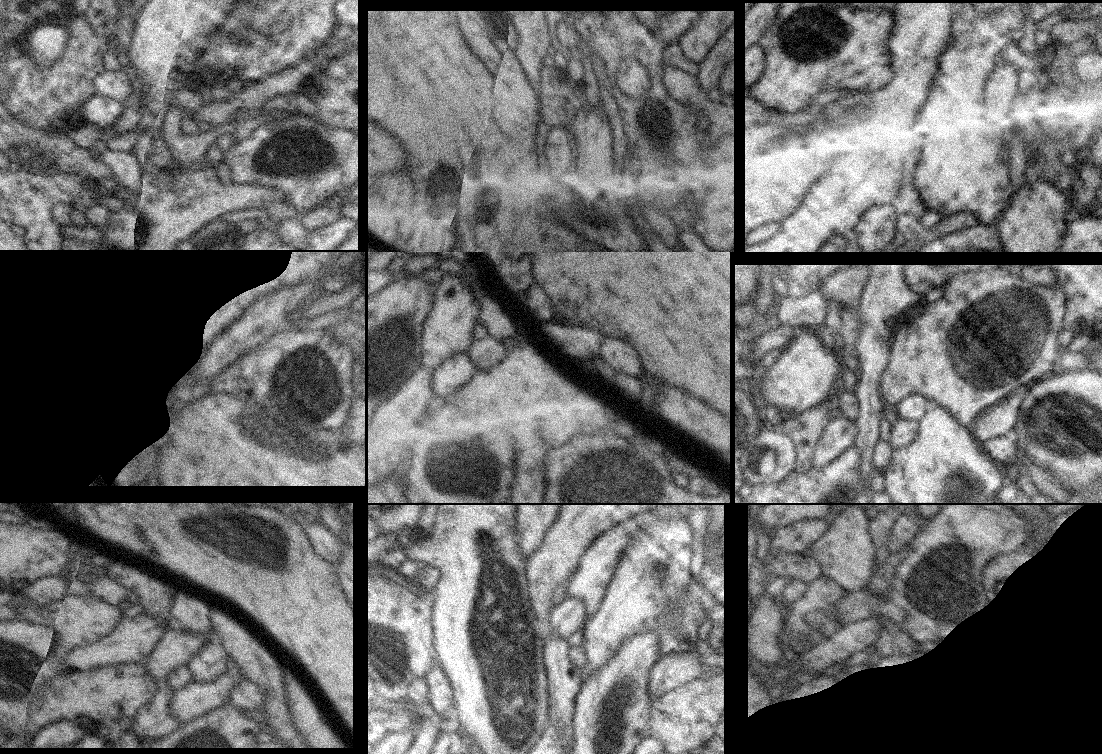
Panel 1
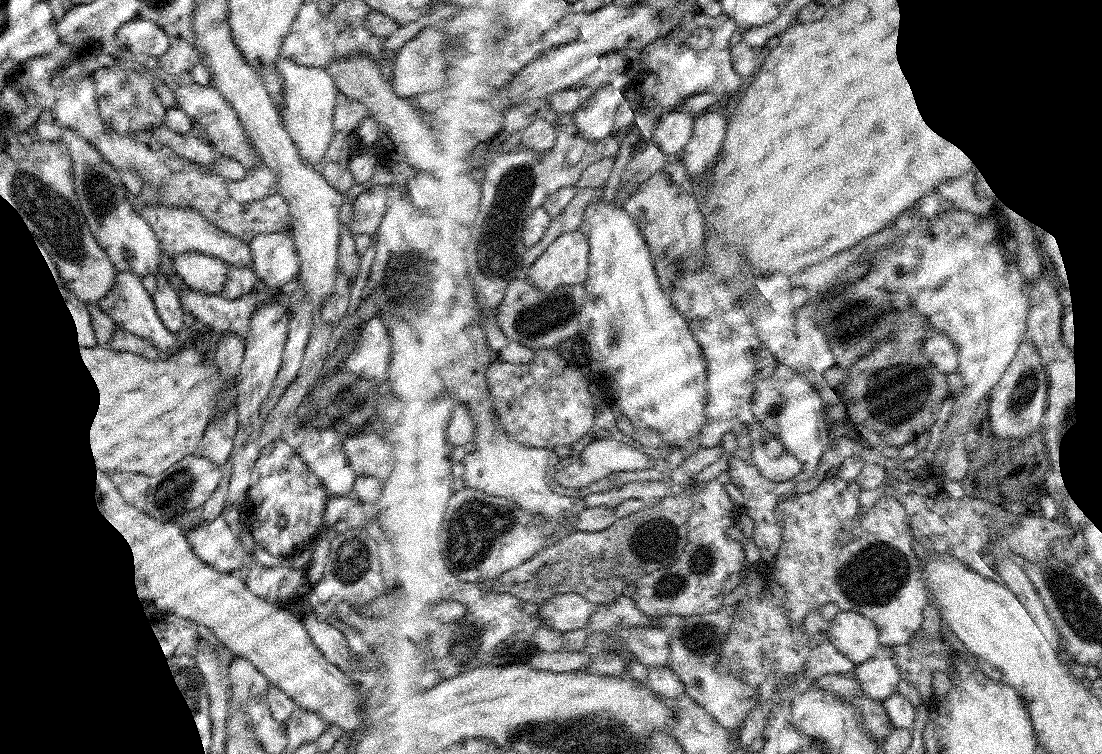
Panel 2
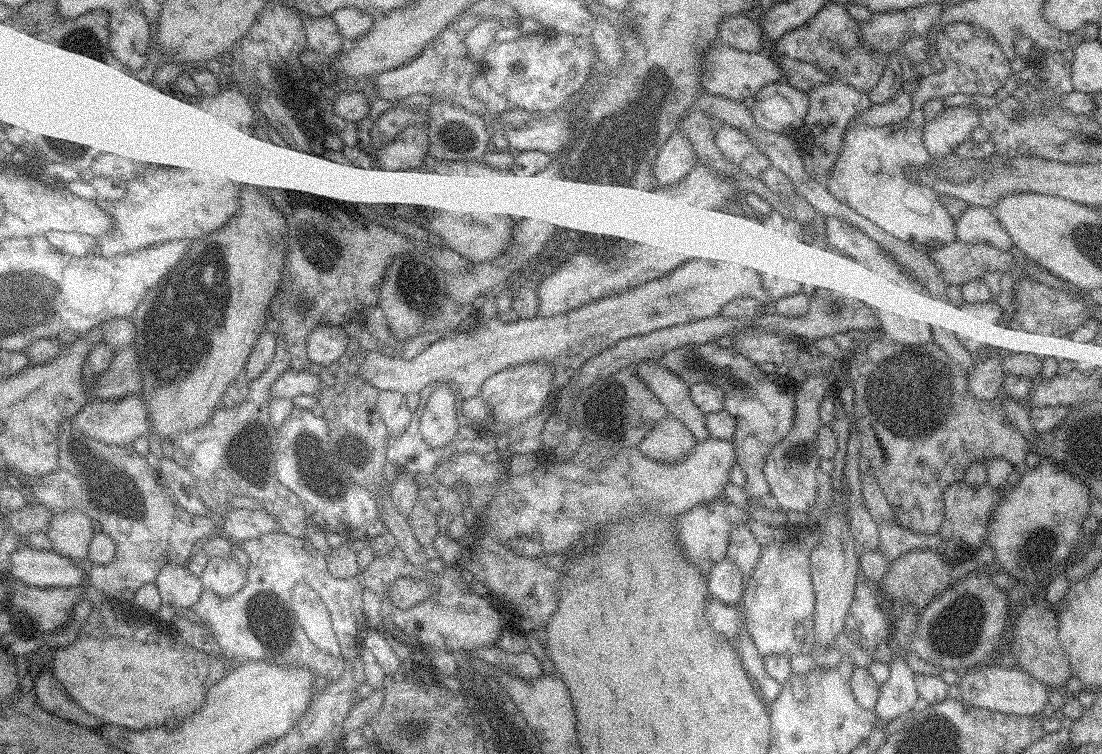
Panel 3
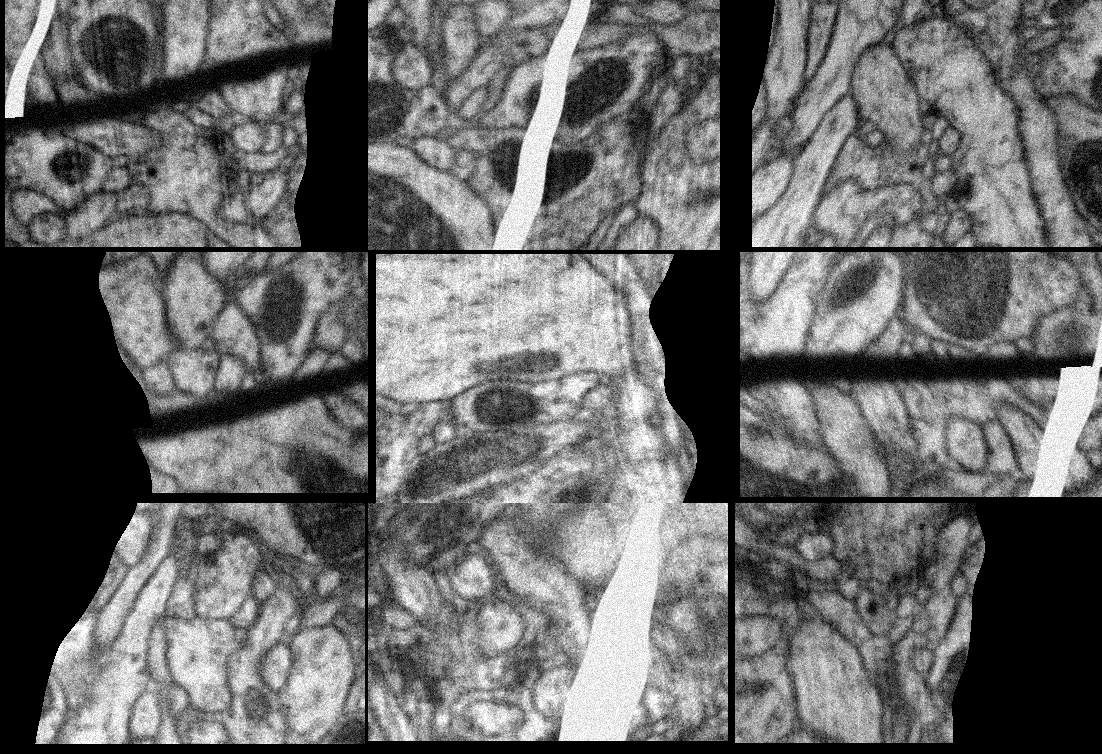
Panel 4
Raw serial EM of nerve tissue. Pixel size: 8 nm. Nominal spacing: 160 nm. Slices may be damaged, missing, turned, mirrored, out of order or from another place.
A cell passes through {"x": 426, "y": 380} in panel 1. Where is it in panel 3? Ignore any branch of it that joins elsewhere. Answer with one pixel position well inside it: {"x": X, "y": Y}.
{"x": 1011, "y": 692}

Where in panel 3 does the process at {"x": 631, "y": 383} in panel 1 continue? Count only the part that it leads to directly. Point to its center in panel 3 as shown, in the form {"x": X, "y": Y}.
{"x": 743, "y": 550}

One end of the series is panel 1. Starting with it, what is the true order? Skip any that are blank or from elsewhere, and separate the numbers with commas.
1, 4, 3, 2

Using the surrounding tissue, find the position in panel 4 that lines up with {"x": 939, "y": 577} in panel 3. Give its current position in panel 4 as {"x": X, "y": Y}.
{"x": 75, "y": 73}

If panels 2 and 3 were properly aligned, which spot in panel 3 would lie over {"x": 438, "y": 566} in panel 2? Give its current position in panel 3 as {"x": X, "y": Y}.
{"x": 408, "y": 256}

